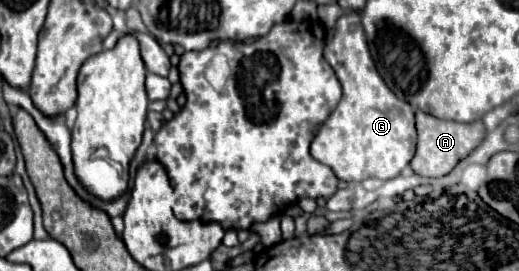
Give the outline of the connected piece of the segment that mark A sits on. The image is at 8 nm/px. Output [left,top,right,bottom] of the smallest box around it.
[412,110,486,178]

